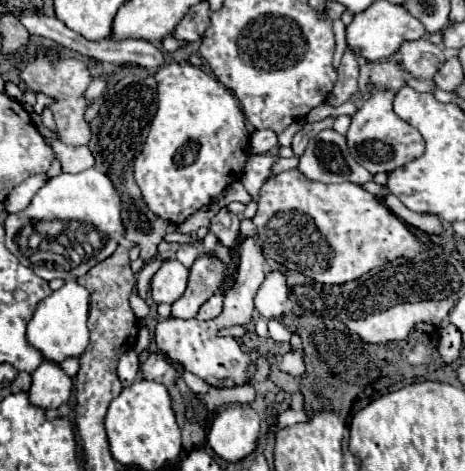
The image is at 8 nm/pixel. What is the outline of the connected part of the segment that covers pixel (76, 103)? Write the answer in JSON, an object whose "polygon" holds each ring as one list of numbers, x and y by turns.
{"polygon":[[36,57,30,63,22,65,20,77,24,79,24,83,36,91,36,93,44,93,56,99,56,103,50,105,54,119,56,119,56,127,58,127,58,135,66,145,86,145,90,141,90,125,84,121,84,111,88,107,86,99,84,99,84,91,90,85,92,77,90,71,86,67,86,63,78,61,78,59,58,59,52,61,52,57]]}

